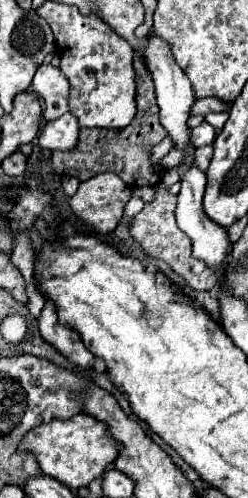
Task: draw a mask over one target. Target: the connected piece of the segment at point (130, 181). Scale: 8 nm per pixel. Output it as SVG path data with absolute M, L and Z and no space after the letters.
M135 55L135 73L137 73L137 115L135 119L123 127L123 129L97 129L97 127L81 127L79 131L79 143L69 151L53 151L51 163L53 171L59 175L73 175L79 181L91 179L99 173L115 173L119 175L127 187L141 187L141 185L155 185L161 179L161 165L151 167L147 165L147 157L151 153L151 147L157 145L167 137L167 131L163 131L163 125L159 123L159 107L155 101L155 89L153 79L143 65L143 61Z

